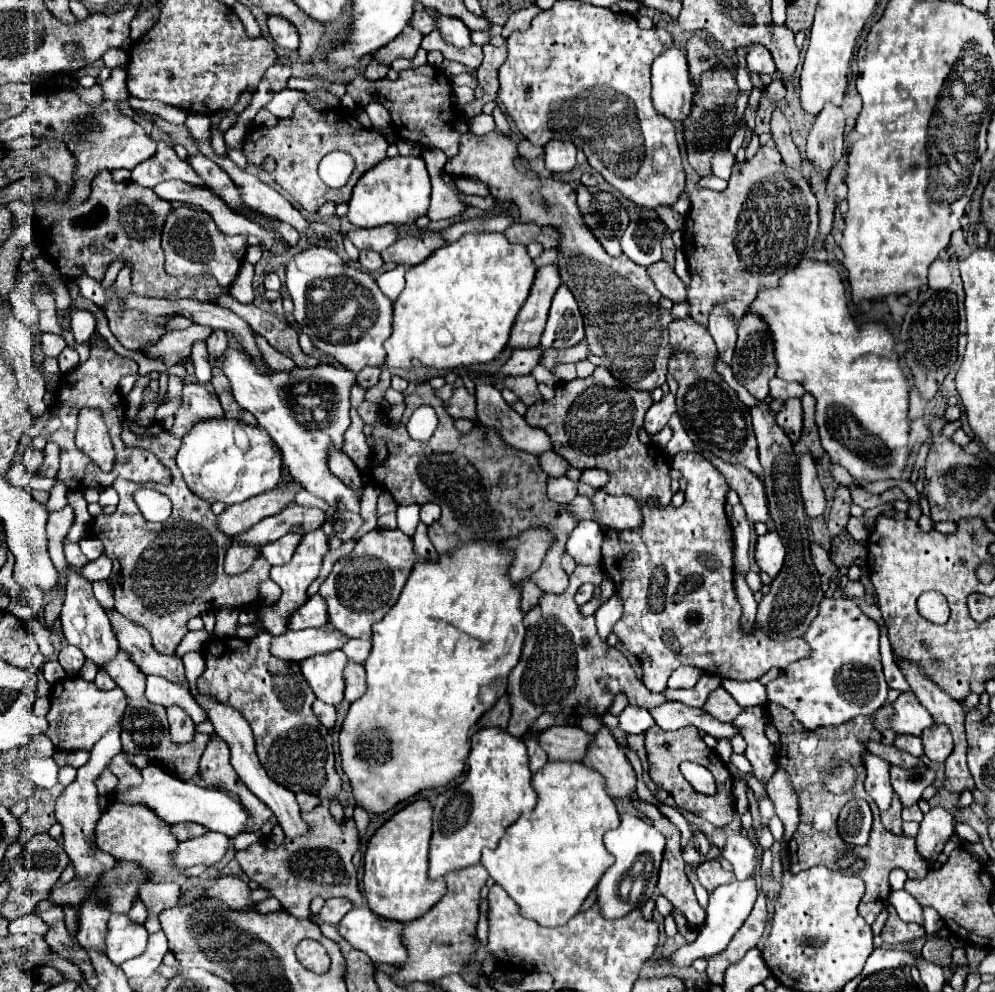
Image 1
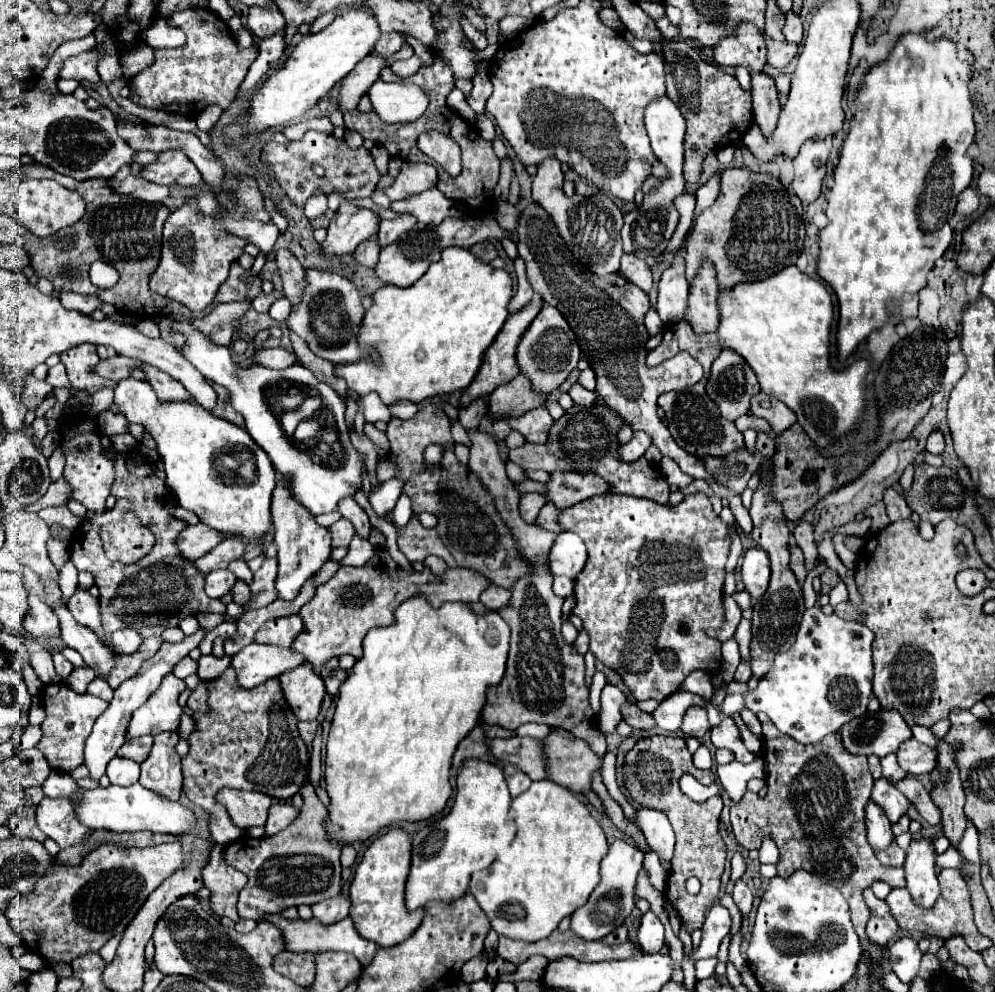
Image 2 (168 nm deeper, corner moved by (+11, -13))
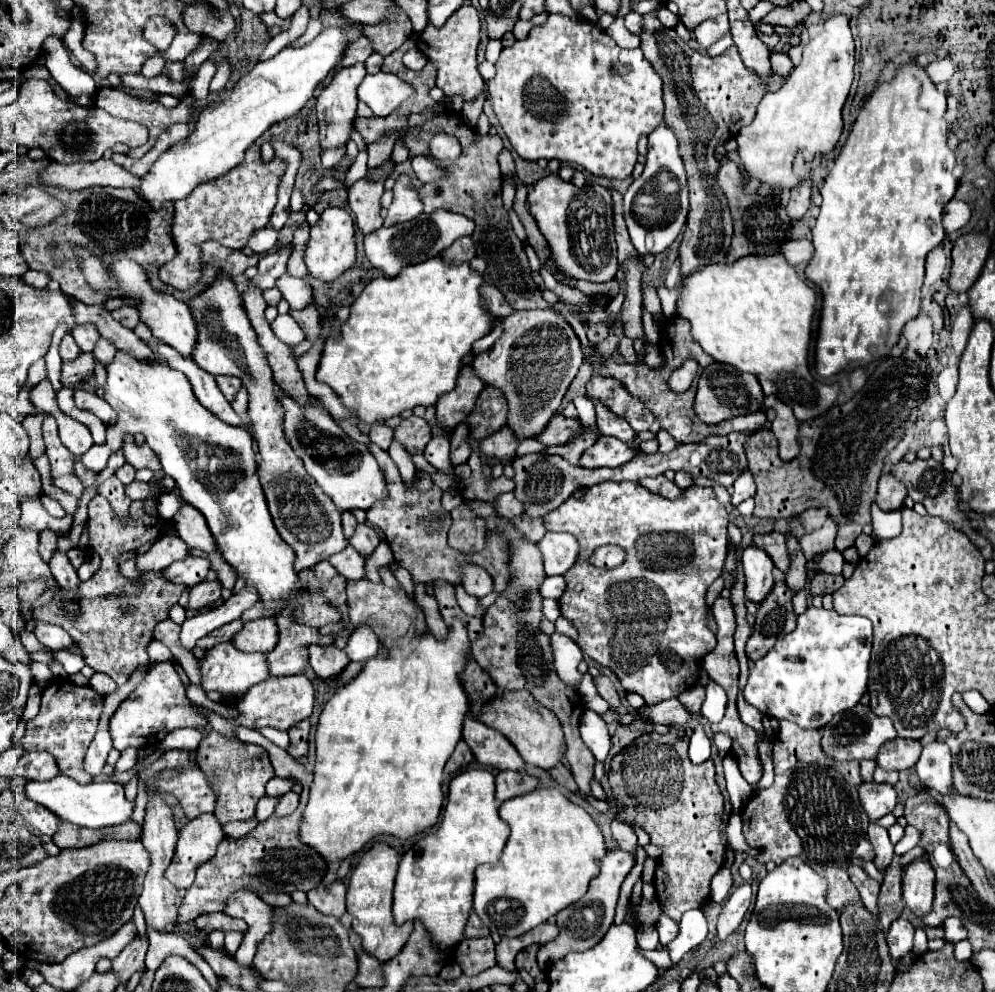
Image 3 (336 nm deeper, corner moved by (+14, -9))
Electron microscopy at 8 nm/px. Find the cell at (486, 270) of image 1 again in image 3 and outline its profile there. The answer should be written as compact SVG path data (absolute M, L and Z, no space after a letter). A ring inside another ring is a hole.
M430 258L426 262L420 262L420 264L414 264L414 266L406 266L406 270L402 270L402 274L398 274L398 278L386 278L386 276L380 276L380 278L374 278L370 284L366 284L366 288L362 290L362 294L354 300L354 304L350 306L350 318L340 326L340 340L332 340L332 338L326 338L324 342L324 348L322 348L322 362L318 362L318 370L316 370L316 378L318 382L324 382L328 384L340 398L342 398L342 404L364 424L376 424L376 422L384 422L392 416L398 416L406 410L412 410L414 406L422 404L422 406L430 406L438 400L440 394L446 394L450 390L454 390L456 386L456 378L458 378L458 372L460 372L460 360L462 356L470 354L472 352L472 342L480 340L482 336L486 336L492 328L492 314L488 310L484 310L480 306L480 294L478 294L478 288L480 284L484 282L482 274L478 272L472 272L470 266L464 262L460 266L448 266L442 258Z

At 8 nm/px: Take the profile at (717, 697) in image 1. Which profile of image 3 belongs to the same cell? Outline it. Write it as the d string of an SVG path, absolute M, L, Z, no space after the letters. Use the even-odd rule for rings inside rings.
M678 698L662 700L654 706L644 704L638 714L646 720L652 720L654 724L668 724L668 726L684 726L690 722L692 714L686 712L686 708L678 702Z

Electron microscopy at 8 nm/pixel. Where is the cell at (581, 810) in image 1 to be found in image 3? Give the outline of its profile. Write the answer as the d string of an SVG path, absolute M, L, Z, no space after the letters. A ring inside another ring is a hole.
M544 786L530 794L506 800L500 806L498 816L510 826L510 836L496 864L476 868L474 912L490 928L490 932L514 938L546 922L550 916L582 898L588 890L588 882L598 876L596 862L606 854L606 846L602 832L590 814L582 806L570 802L556 786Z

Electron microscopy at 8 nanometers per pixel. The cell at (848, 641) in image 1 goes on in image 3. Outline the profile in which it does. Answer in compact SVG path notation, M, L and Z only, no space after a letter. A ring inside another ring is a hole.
M810 606L796 618L796 628L750 668L744 698L764 716L792 720L802 728L822 728L838 712L856 706L868 686L868 662L872 648L872 622L862 616L842 616L836 610Z

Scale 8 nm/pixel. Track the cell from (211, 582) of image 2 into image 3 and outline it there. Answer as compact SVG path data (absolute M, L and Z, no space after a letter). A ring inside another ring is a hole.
M214 580L214 582L200 582L196 584L192 590L190 590L190 600L186 604L186 610L200 610L208 604L212 604L214 600L220 598L220 582Z

